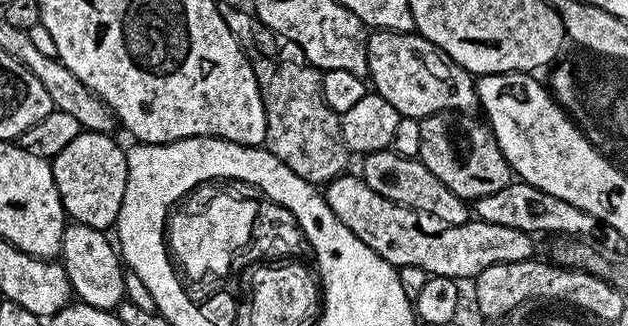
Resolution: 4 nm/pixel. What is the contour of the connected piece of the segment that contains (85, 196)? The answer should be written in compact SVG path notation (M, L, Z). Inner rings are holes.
M82 131L70 147L62 147L60 154L51 158L54 183L58 187L65 214L73 222L105 231L116 224L128 182L127 152L123 148L120 150L119 143L112 139L106 133Z

